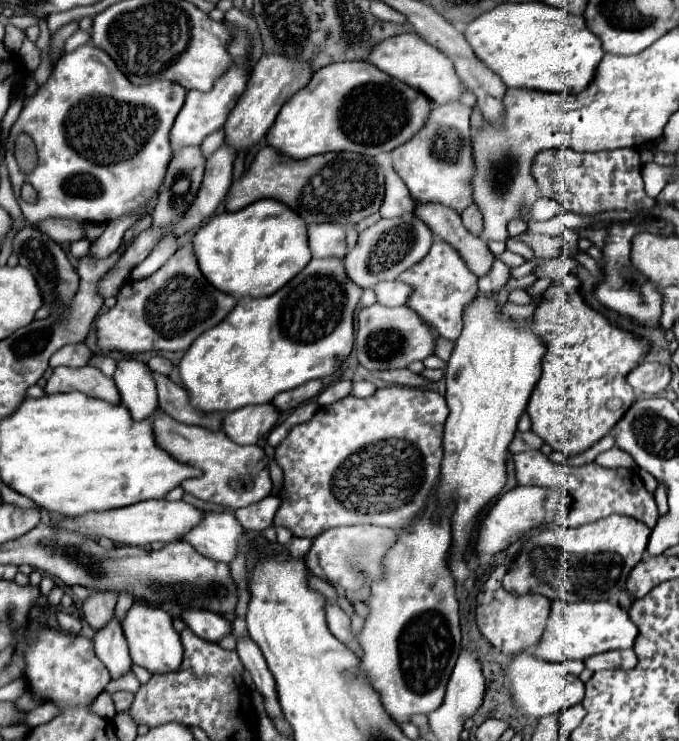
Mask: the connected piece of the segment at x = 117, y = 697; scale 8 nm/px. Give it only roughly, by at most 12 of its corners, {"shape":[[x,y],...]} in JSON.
{"shape":[[116,691],[112,695],[116,711],[128,711],[134,693]]}

